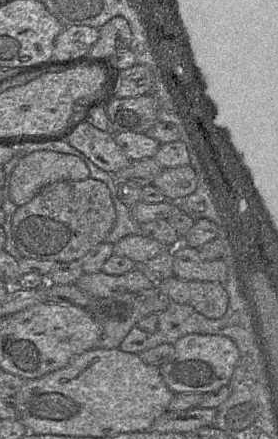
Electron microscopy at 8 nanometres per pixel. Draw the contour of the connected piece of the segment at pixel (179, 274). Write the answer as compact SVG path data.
M179 244L173 249L174 276L185 281L203 281L223 284L227 277L227 266L220 258L205 260L198 248Z

